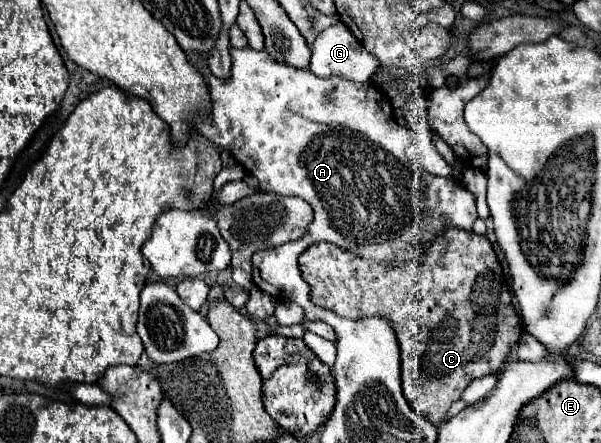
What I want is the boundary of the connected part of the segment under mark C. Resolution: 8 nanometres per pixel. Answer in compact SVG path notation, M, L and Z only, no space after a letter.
M446 228L430 246L422 262L406 262L400 266L384 266L356 258L330 242L310 246L300 256L302 278L310 282L310 298L314 304L328 308L346 318L368 318L374 314L392 320L402 358L402 388L408 404L434 426L440 426L464 388L480 376L496 374L510 348L520 340L522 322L512 306L510 290L504 282L502 266L492 250L492 244L474 232Z

